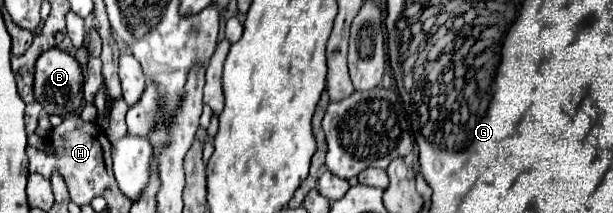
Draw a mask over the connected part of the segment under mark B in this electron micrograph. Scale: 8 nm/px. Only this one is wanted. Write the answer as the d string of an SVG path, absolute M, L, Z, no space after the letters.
M54 47L44 51L38 61L36 61L36 77L34 77L34 97L36 101L42 105L42 109L48 115L70 115L74 111L78 111L78 107L82 105L82 69L80 63L66 51Z

